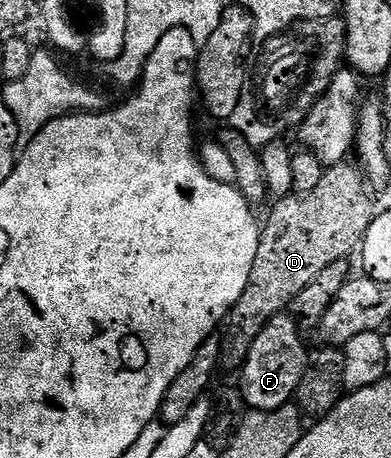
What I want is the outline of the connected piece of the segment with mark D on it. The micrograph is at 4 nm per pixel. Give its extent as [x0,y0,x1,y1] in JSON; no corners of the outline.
[220,164,374,370]

